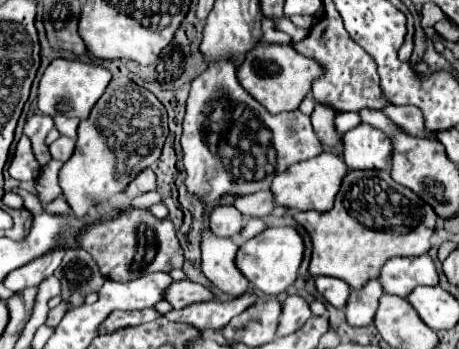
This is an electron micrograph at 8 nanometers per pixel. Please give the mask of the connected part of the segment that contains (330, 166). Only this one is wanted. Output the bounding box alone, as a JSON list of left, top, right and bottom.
[272,152,348,212]

